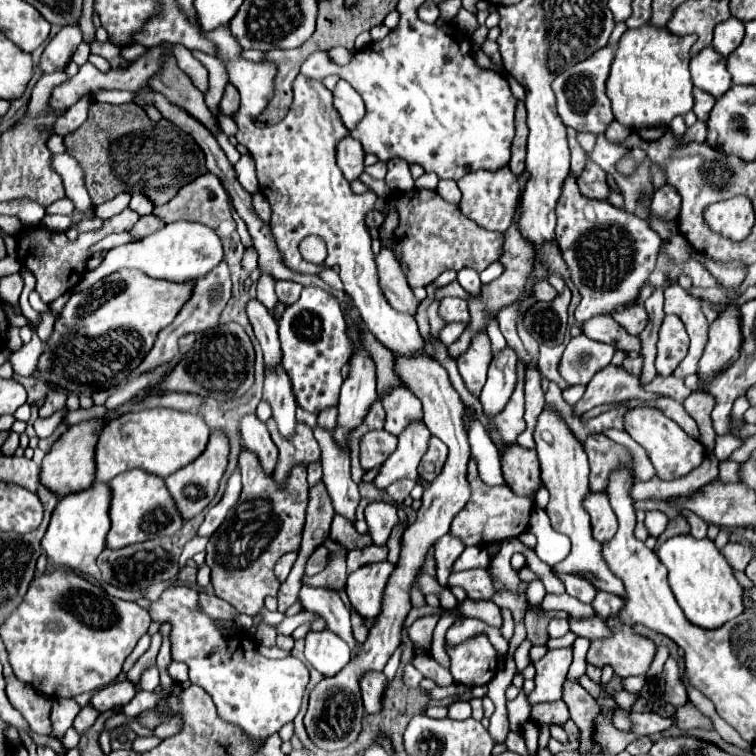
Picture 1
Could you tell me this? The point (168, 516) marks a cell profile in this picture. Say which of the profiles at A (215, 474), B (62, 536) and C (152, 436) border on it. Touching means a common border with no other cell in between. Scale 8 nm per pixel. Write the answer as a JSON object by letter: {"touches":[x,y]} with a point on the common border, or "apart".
{"A":{"touches":[173,501]},"B":{"touches":[108,514]},"C":{"touches":[137,468]}}

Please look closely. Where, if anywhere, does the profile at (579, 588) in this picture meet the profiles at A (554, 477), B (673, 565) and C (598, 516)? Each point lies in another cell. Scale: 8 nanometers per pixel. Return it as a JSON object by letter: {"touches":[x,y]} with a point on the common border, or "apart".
{"A":{"touches":[591,583]},"B":"apart","C":"apart"}

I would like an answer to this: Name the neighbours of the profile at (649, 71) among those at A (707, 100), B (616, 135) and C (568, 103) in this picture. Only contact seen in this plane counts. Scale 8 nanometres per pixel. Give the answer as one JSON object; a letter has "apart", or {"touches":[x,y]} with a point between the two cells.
{"A":{"touches":[693,98]},"B":{"touches":[622,124]},"C":{"touches":[605,84]}}

